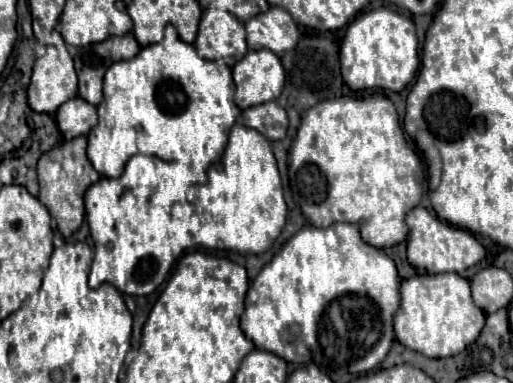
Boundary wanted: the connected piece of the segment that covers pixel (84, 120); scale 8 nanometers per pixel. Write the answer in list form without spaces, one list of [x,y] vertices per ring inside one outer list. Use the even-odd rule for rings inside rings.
[[[80,96],[70,98],[66,104],[58,108],[56,122],[58,122],[58,128],[64,140],[72,140],[76,136],[88,134],[94,128],[94,124],[98,122],[96,106],[82,100]]]

